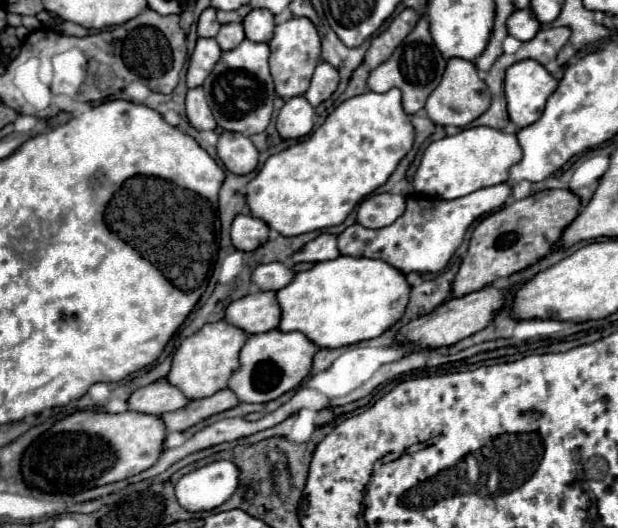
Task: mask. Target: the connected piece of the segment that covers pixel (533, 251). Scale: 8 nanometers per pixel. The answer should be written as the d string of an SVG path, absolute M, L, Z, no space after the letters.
M545 189L485 217L473 231L469 253L453 281L453 295L463 297L471 291L491 285L495 279L509 277L543 259L553 251L555 243L559 243L565 227L579 215L579 207L581 201L573 191Z

